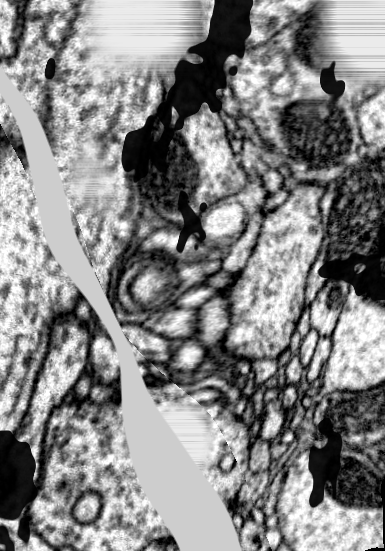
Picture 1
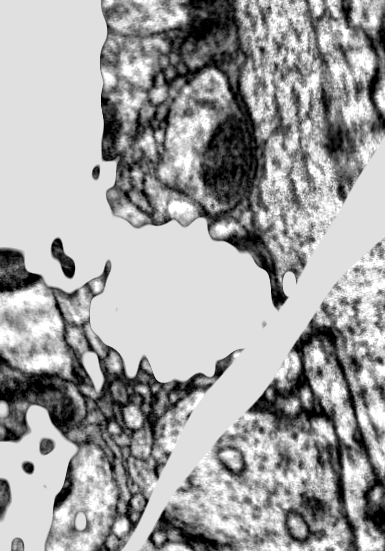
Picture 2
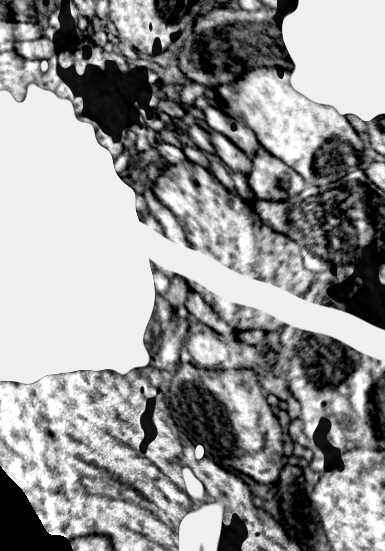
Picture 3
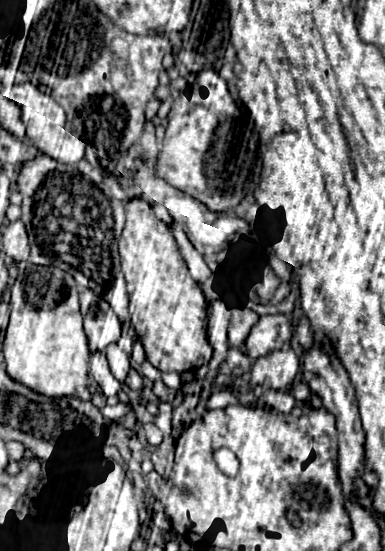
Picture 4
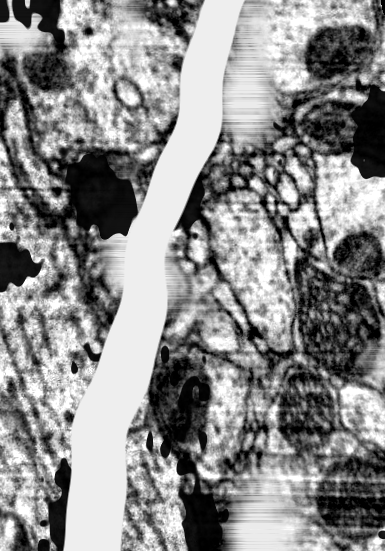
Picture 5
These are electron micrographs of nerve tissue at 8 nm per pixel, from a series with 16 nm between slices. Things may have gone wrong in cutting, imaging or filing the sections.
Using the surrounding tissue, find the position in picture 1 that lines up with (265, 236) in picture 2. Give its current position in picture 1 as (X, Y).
(119, 247)

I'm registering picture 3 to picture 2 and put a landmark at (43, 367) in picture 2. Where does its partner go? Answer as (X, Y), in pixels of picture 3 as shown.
(247, 82)

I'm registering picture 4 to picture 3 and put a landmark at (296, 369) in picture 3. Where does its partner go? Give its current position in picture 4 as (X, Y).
(128, 138)

